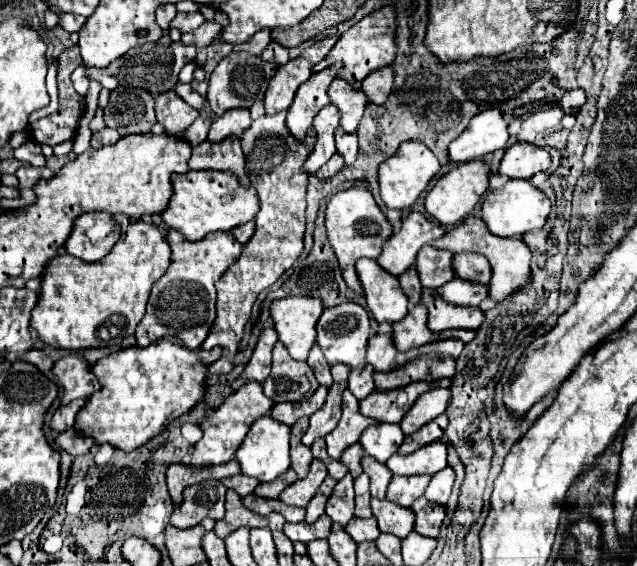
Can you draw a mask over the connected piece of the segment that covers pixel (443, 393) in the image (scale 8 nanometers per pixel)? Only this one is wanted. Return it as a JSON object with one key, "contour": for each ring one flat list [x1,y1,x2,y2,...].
{"contour":[[435,388,431,392,425,392,419,400,415,400,411,412,407,412,407,416,401,420,403,432,413,434,433,418,441,416,447,410,449,400,451,392,447,388]]}

